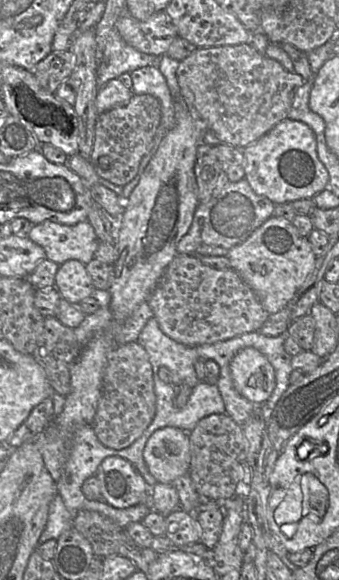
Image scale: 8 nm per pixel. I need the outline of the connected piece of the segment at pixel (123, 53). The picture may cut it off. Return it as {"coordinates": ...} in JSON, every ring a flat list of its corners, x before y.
{"coordinates":[[114,26,106,39,103,57,98,65,98,90,108,81,118,79,123,73,154,65,158,57,142,53,128,45]]}

